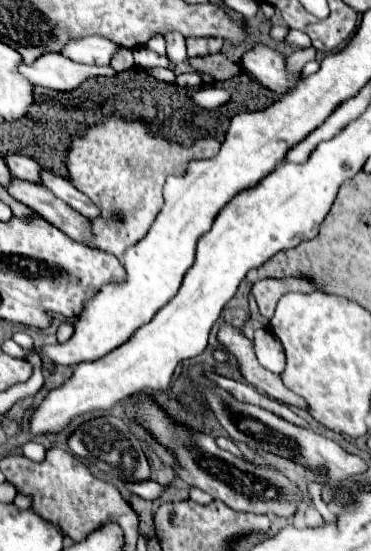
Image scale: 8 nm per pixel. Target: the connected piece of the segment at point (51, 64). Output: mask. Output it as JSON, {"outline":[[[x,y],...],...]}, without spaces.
{"outline":[[[46,54],[40,56],[32,66],[22,64],[20,74],[36,86],[52,90],[74,90],[84,80],[92,76],[112,76],[114,70],[110,66],[76,64],[74,60],[68,60],[64,54]]]}

